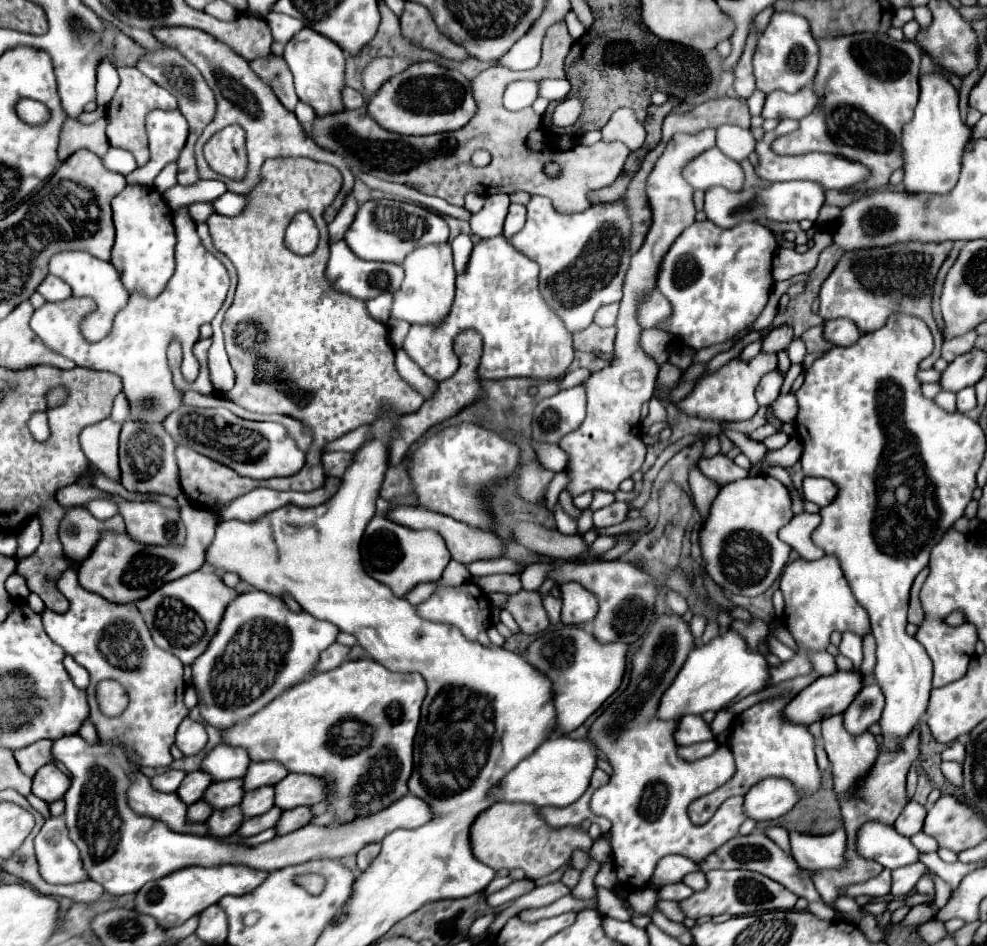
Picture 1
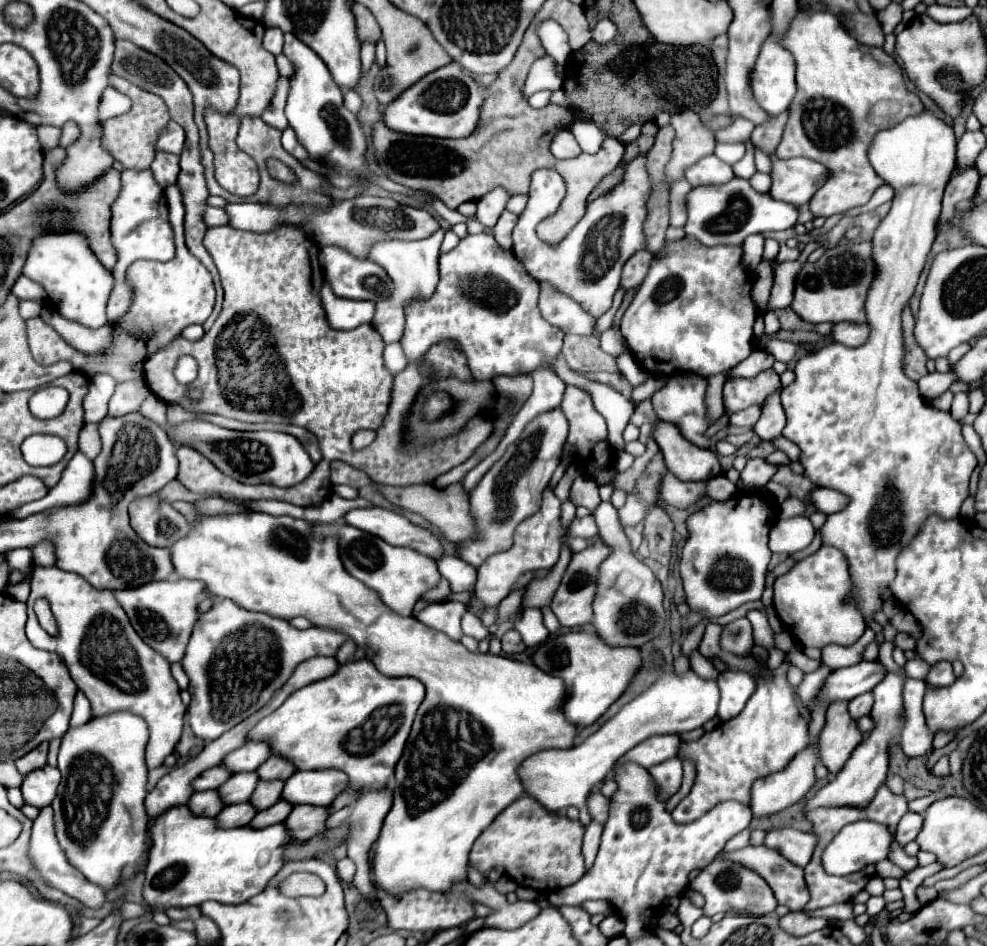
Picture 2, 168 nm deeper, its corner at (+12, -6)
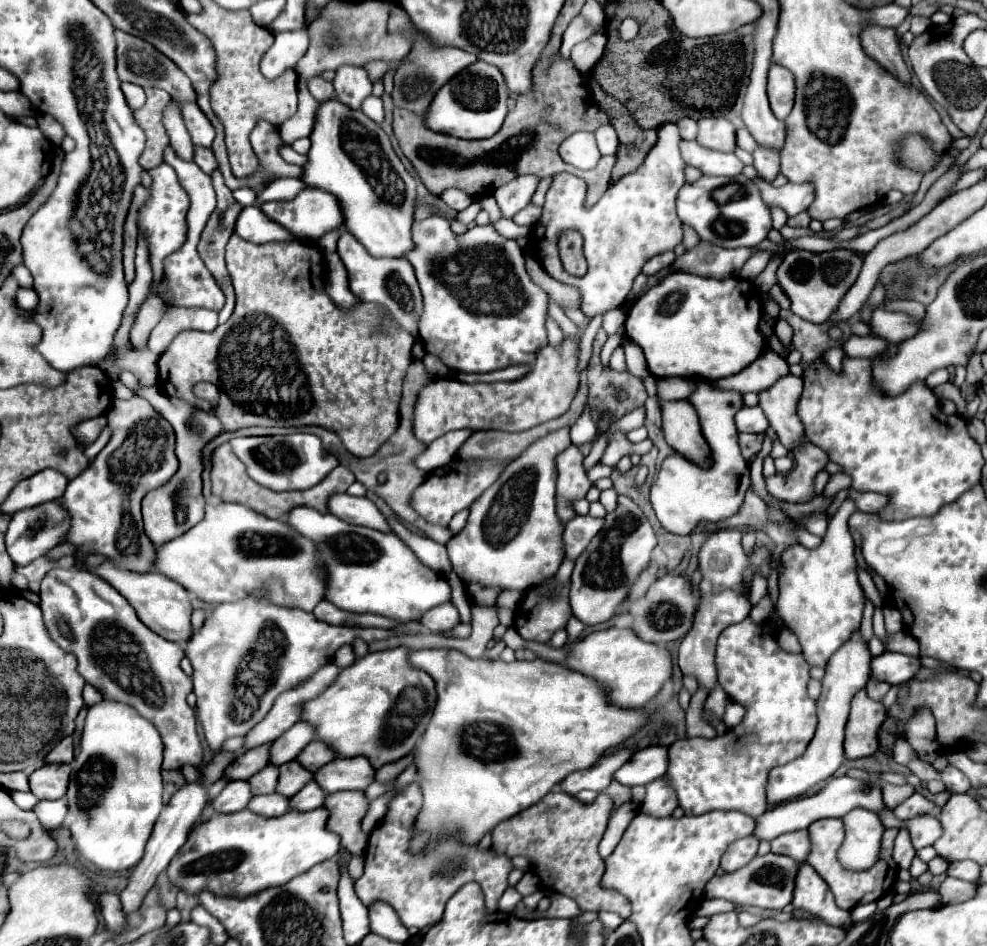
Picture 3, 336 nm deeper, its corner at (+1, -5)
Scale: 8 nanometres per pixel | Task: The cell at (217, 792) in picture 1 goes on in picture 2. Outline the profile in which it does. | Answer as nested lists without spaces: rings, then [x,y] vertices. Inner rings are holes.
[[[242,772],[242,774],[232,774],[230,780],[218,788],[222,800],[226,804],[238,804],[250,800],[250,794],[254,792],[258,784],[258,774],[256,772]]]

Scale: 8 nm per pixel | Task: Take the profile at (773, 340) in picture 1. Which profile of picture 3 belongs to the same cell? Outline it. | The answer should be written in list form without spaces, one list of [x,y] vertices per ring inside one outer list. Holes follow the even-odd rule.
[[[767,349],[765,353],[761,353],[761,357],[757,357],[757,361],[753,361],[743,371],[731,377],[717,379],[717,385],[721,385],[721,389],[735,389],[741,393],[759,393],[761,389],[769,389],[769,385],[773,385],[773,381],[777,381],[777,377],[785,375],[787,371],[789,365],[785,363],[785,359]]]

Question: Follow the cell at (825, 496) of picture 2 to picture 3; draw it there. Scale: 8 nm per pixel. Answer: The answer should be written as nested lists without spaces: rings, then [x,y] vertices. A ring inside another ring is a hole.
[[[849,489],[847,499],[855,501],[857,511],[863,513],[877,513],[881,507],[885,507],[885,503],[889,501],[885,495],[877,495],[877,493],[859,493],[855,489]]]

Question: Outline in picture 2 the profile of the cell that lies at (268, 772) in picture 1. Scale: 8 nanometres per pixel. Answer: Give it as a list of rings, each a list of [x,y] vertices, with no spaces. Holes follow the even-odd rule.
[[[274,754],[256,772],[258,772],[260,780],[276,780],[276,778],[286,780],[296,772],[296,766],[288,758],[282,758],[282,756]]]

